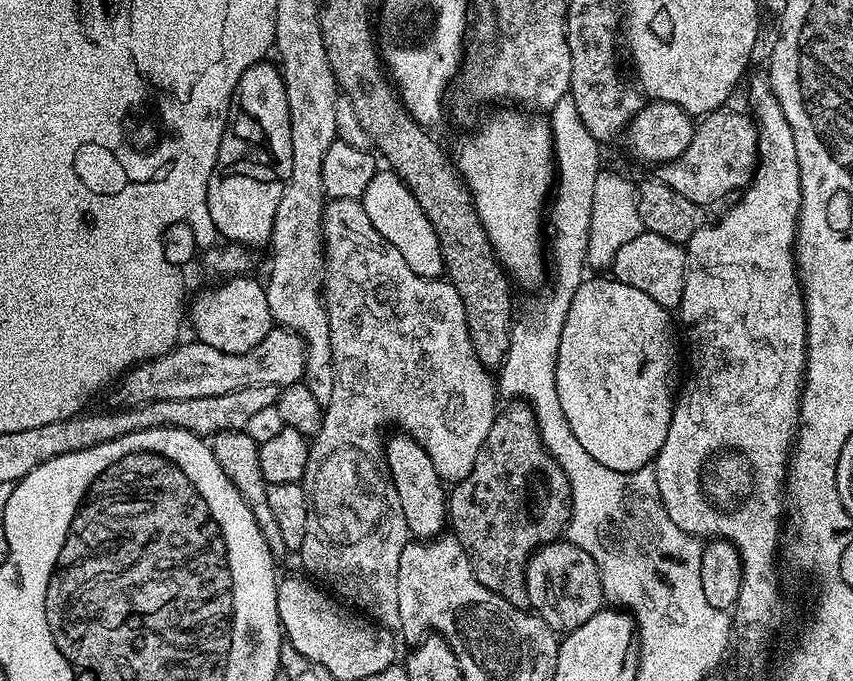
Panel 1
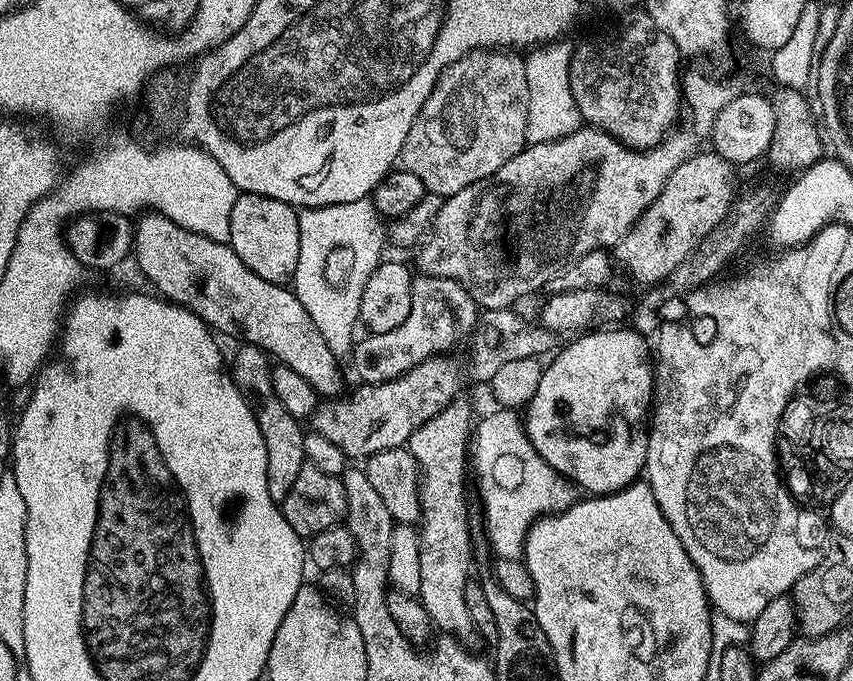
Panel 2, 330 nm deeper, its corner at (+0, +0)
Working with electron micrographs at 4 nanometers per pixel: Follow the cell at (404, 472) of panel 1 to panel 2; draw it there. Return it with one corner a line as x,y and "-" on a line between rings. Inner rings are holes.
148,210
140,218
134,224
134,261
163,299
181,304
202,317
217,333
232,336
237,332
241,341
258,346
273,361
294,370
294,374
302,374
321,397
341,395
341,361
326,346
326,338
318,334
314,318
306,314
306,306
298,302
291,287
258,278
238,258
231,243
214,242
202,234
194,234
170,222
161,212

